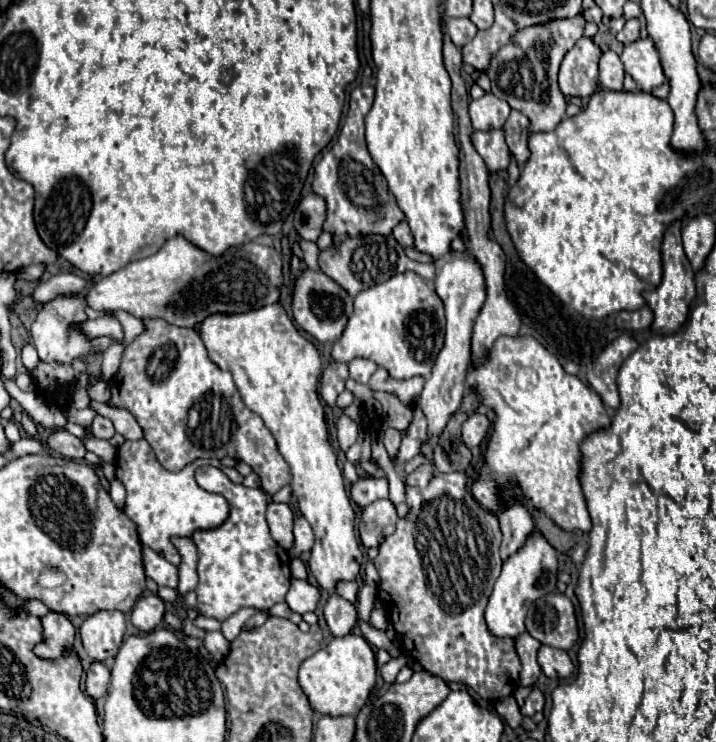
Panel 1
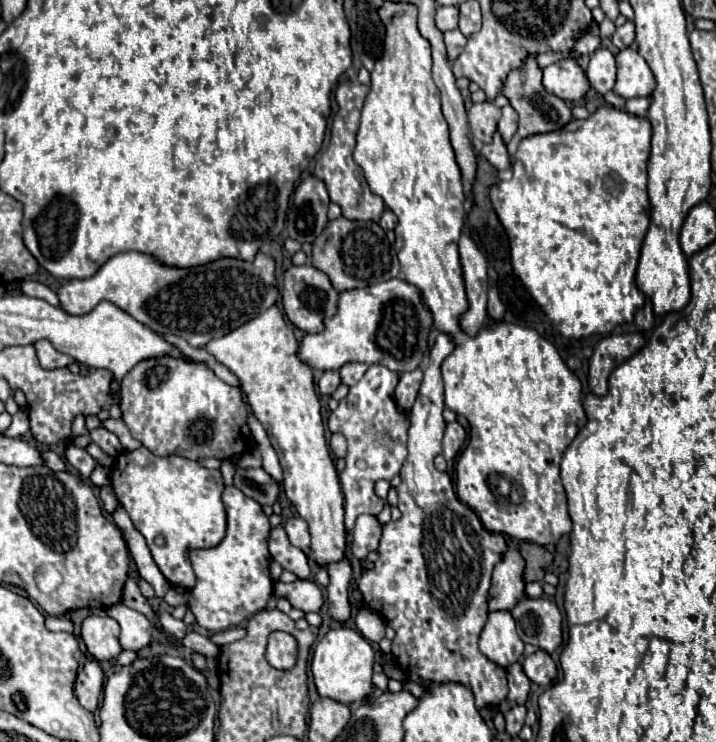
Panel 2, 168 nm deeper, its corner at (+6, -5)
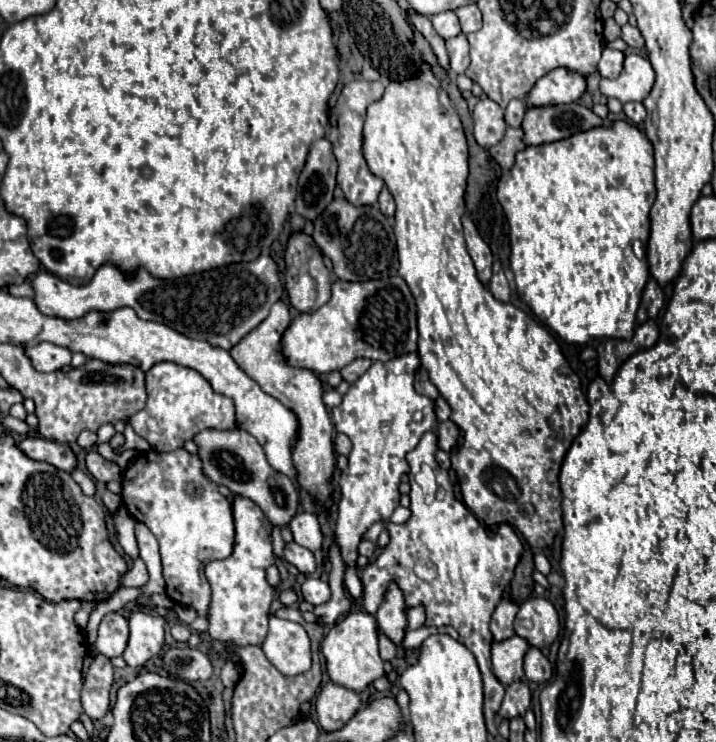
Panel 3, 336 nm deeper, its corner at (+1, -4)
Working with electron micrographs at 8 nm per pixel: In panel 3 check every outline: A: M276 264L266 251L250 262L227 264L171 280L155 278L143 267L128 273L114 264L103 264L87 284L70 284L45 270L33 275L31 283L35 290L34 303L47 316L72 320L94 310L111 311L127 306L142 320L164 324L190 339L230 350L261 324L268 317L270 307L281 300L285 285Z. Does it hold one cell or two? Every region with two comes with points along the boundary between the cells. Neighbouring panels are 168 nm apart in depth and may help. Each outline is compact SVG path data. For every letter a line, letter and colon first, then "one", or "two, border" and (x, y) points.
A: one

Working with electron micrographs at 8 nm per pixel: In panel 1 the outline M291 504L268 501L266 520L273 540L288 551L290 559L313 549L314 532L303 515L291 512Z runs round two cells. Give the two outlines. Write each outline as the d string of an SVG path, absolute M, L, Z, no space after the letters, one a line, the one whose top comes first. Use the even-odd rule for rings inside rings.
M268 501L266 508L266 520L268 528L273 540L288 551L291 545L293 545L293 528L294 517L296 512L291 512L291 504L283 504L283 502Z
M297 514L294 517L293 528L293 545L288 548L288 555L290 559L300 558L313 549L314 532L303 515Z

